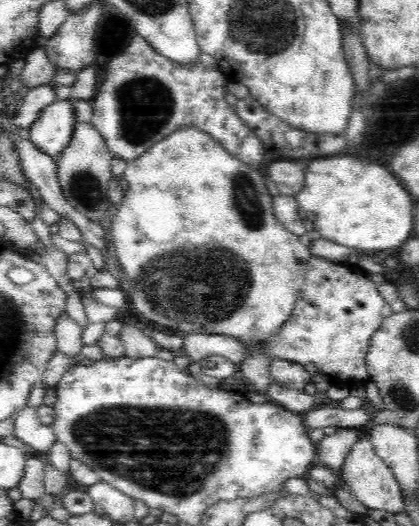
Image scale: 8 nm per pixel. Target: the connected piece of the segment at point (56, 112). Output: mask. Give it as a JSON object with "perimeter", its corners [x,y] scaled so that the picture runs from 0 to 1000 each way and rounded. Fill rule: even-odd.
{"perimeter":[[[141,186],[136,192],[126,194],[126,198],[105,205],[98,211],[93,224],[74,236],[64,247],[67,264],[84,274],[93,285],[100,285],[122,297],[141,295],[141,289],[155,285],[167,272],[179,234],[179,207],[174,200],[162,188]]]}

